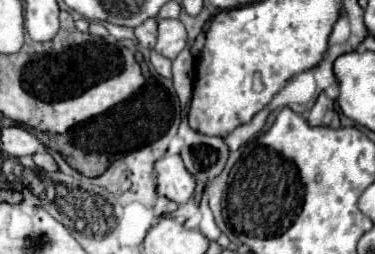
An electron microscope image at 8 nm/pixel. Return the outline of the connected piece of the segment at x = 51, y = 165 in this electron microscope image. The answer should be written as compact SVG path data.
M49 152L35 154L35 156L33 156L33 160L35 160L35 164L37 164L41 170L47 170L47 172L55 172L55 170L59 170L57 162L51 158L51 154L49 154Z

